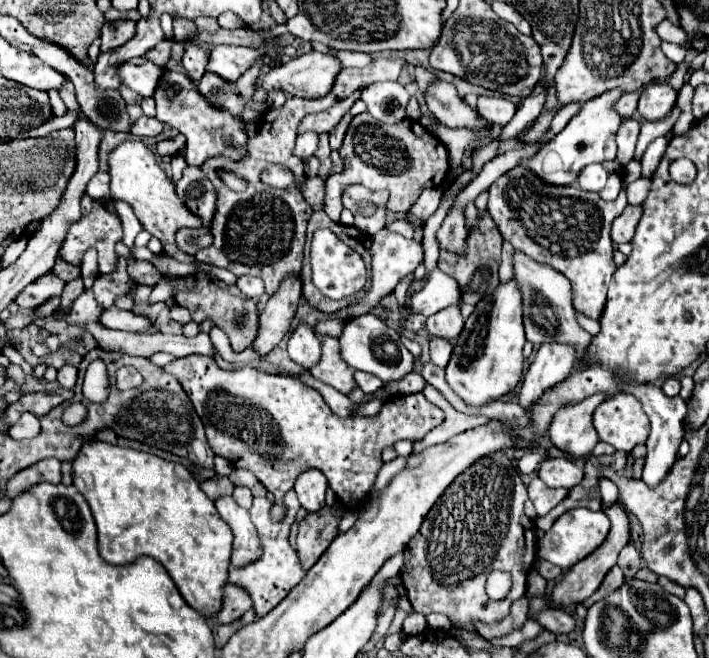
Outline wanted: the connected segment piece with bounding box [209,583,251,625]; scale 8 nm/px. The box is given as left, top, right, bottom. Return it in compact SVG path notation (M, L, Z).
M227 583L223 589L223 607L219 609L219 613L213 613L209 617L209 621L213 625L231 623L231 621L239 619L249 609L251 609L249 595L245 595L245 591L241 591L239 587L233 587L231 583Z

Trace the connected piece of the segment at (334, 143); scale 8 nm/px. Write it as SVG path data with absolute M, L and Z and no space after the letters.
M345 113L343 115L343 119L335 125L335 129L329 133L329 141L331 141L331 149L333 151L337 151L339 147L341 147L341 143L343 143L343 137L345 137L345 131L347 131L347 127L349 127L349 123L351 123L351 113Z

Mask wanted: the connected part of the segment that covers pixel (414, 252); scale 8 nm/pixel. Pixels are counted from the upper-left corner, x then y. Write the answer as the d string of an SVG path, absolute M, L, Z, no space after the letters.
M385 227L385 229L381 229L379 233L375 233L375 235L371 237L371 257L373 257L373 287L371 287L369 295L363 297L357 305L351 305L351 307L347 307L347 309L341 309L337 317L317 323L317 325L313 327L315 333L337 337L339 331L341 331L341 319L349 319L349 315L369 313L369 309L371 309L373 305L377 305L383 295L391 293L391 291L395 289L395 285L397 285L407 273L413 273L413 271L415 271L415 267L423 261L423 247L421 247L419 243L411 241L411 239L405 239L401 233L389 231L389 229Z

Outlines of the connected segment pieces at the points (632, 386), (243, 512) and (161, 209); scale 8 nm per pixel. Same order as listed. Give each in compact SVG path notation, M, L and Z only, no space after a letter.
M629 383L623 387L623 391L635 395L641 401L641 405L651 421L651 433L647 439L647 457L645 457L645 465L643 465L643 481L647 487L657 487L665 479L665 475L671 471L673 463L677 461L677 449L683 441L681 423L687 415L687 403L679 395L669 397L659 387L649 385L649 383Z
M219 497L215 499L215 507L221 515L221 519L231 527L233 531L233 553L231 553L231 565L243 567L245 563L251 563L261 555L261 541L257 535L255 525L249 519L247 509L239 507L233 497Z
M129 139L129 141L123 141L121 145L117 145L109 153L107 163L109 163L109 175L111 175L111 183L109 183L111 197L115 201L125 201L131 205L131 209L135 211L141 225L163 243L163 251L169 257L173 257L181 263L193 263L191 255L187 255L175 247L175 231L181 227L197 229L197 227L201 227L201 221L197 217L193 217L189 209L183 207L181 199L175 195L175 185L165 175L165 171L157 165L155 153L141 139Z

